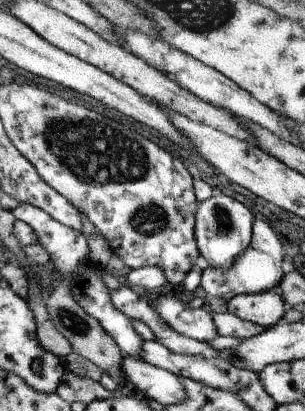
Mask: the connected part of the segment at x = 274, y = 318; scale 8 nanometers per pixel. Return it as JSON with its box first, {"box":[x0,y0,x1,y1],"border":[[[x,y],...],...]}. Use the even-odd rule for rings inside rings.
{"box":[227,290,287,328],"border":[[[274,290],[260,294],[240,294],[227,303],[227,312],[262,328],[275,326],[285,315],[287,306]]]}

